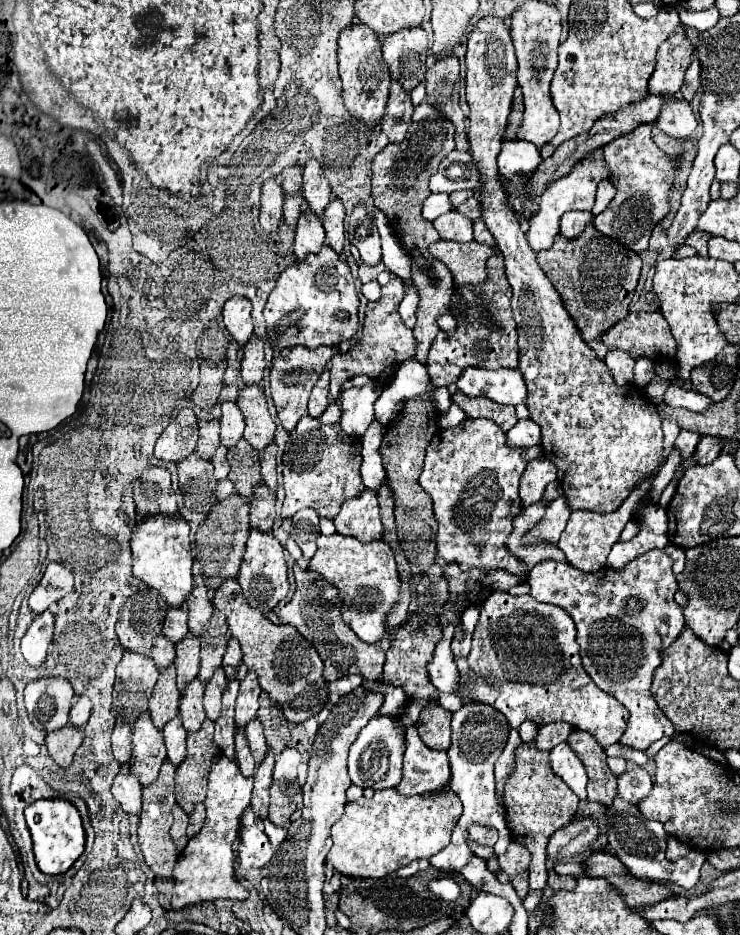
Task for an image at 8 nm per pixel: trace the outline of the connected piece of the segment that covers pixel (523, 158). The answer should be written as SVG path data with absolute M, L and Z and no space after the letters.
M505 141L497 159L499 173L505 179L511 179L513 175L521 175L527 179L527 173L519 171L519 165L541 165L541 151L529 143L529 141Z

